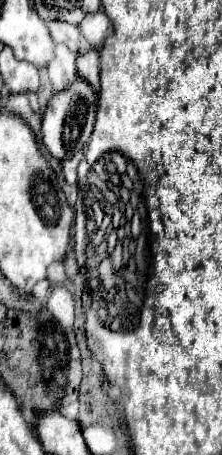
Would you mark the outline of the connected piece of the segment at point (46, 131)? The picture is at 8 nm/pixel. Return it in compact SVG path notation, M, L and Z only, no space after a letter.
M81 77L67 91L55 93L49 101L47 111L43 113L43 143L45 143L47 151L55 159L63 161L63 159L71 157L75 151L83 149L93 131L95 111L97 111L97 95L93 93L91 85L87 85Z

